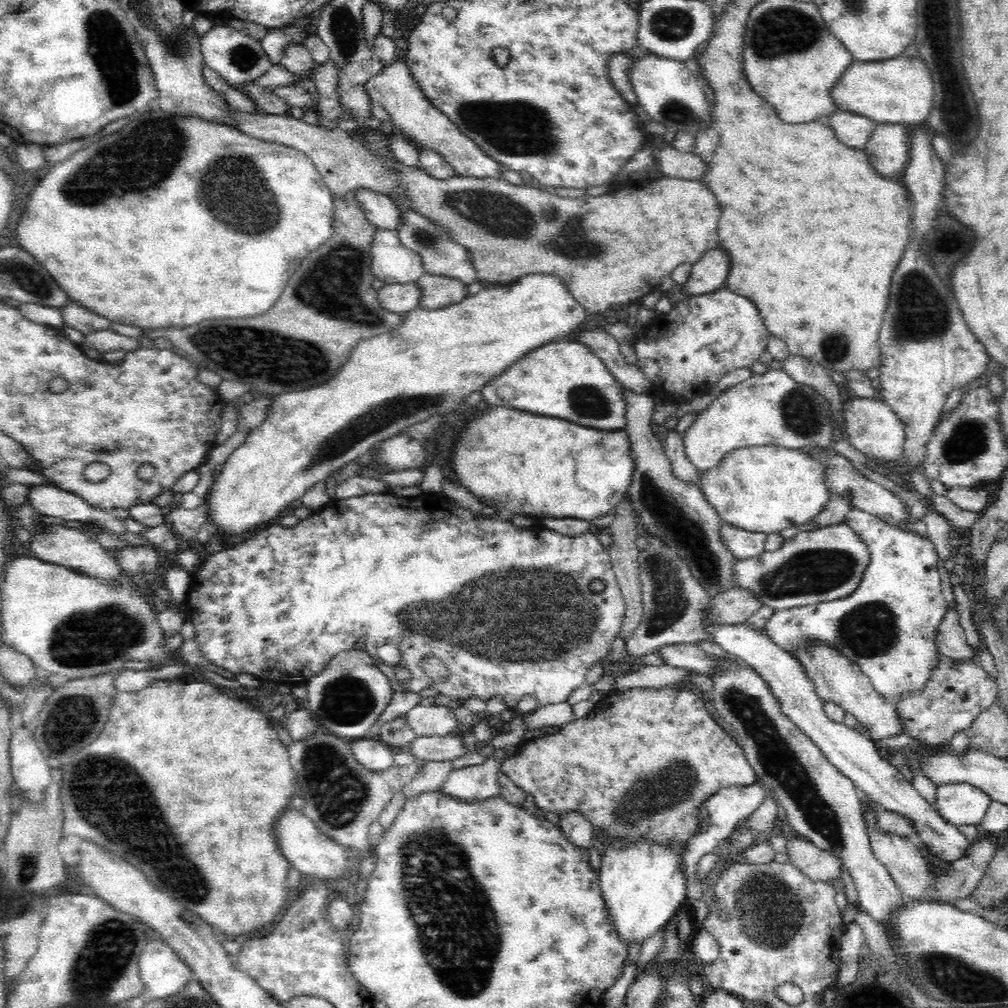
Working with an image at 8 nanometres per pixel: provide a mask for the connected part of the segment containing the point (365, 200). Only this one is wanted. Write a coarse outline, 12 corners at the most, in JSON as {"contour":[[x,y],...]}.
{"contour":[[367,188],[353,192],[375,227],[398,230],[402,211],[393,199]]}

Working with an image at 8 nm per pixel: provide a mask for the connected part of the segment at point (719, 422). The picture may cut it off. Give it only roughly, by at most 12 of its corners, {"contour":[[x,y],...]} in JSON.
{"contour":[[770,369],[682,434],[702,473],[747,446],[829,450],[838,416]]}

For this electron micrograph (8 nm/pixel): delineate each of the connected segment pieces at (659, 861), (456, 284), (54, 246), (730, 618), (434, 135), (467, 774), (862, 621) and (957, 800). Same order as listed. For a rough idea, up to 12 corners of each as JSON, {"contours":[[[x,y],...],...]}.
{"contours":[[[611,841],[599,870],[626,943],[656,934],[686,900],[682,857]],[[424,273],[420,305],[432,310],[470,294],[464,282]],[[158,109],[17,246],[146,330],[267,313],[333,233],[290,146]],[[739,586],[711,599],[708,621],[736,625],[762,606]],[[404,58],[363,85],[404,137],[474,178],[502,178],[422,94]],[[503,749],[452,770],[440,788],[460,801],[500,795]],[[852,509],[871,562],[846,598],[775,611],[790,654],[824,641],[894,702],[939,663],[930,537]],[[966,782],[936,789],[951,825],[981,824],[990,801]]]}

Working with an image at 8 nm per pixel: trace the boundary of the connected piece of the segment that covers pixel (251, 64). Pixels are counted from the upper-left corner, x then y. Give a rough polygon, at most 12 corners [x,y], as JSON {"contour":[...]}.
{"contour":[[219,23],[201,38],[205,65],[228,85],[273,66],[258,40]]}

